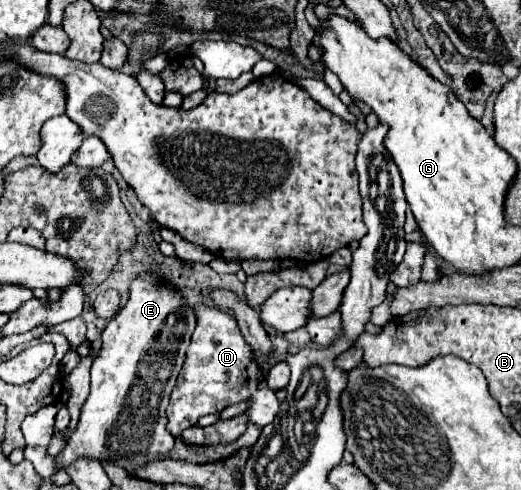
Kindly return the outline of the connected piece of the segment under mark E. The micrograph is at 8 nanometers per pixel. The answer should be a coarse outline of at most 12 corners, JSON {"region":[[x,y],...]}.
{"region":[[142,272],[104,328],[54,472],[168,458],[196,326]]}

